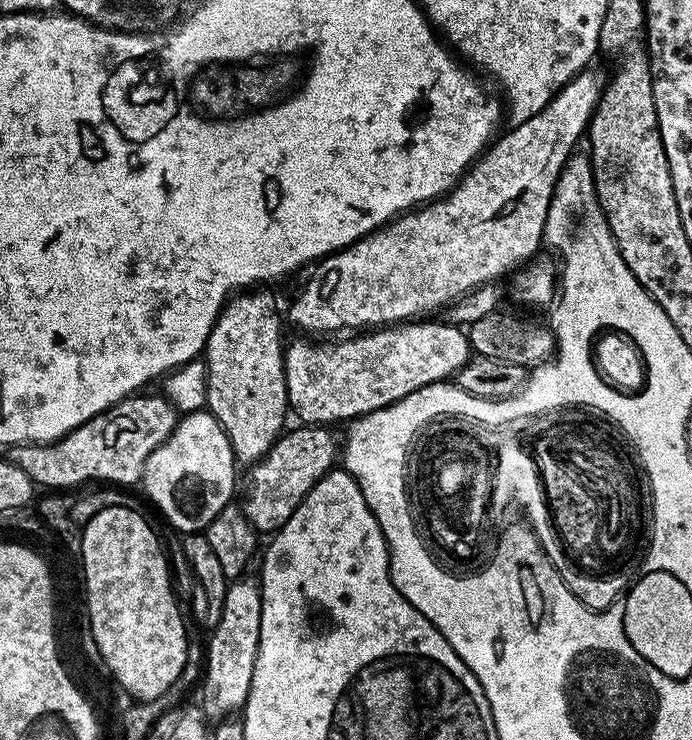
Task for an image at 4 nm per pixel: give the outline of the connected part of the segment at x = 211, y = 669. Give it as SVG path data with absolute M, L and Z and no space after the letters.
M259 579L233 580L226 590L222 610L215 617L216 629L208 644L206 640L206 663L202 668L204 701L202 707L209 721L219 722L235 717L243 709L250 694L250 682L254 674L254 662L260 645L262 626L262 594Z

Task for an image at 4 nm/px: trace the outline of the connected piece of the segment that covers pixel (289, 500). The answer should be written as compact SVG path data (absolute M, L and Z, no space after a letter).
M296 426L296 429L285 431L270 446L270 450L255 464L251 465L252 477L248 480L248 489L244 492L242 507L244 516L252 523L257 533L275 534L281 526L298 510L298 506L310 494L310 490L319 482L327 472L333 471L335 462L338 460L338 440L332 437L333 429L328 426Z

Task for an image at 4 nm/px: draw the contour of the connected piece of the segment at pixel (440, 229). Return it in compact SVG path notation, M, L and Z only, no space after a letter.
M585 70L583 72L578 73L578 75L571 82L569 82L569 84L565 84L564 89L562 89L562 91L560 91L560 93L558 93L558 95L554 97L554 99L548 105L546 105L541 112L539 112L538 114L534 114L534 118L530 118L526 122L522 122L521 124L517 124L515 126L509 127L507 129L509 132L506 133L505 136L503 136L503 134L497 135L495 139L493 139L492 143L489 144L488 147L485 148L484 151L480 153L476 163L473 164L472 167L469 168L468 171L465 172L464 175L461 176L459 180L457 180L455 186L451 190L449 190L446 195L441 196L440 199L438 200L430 200L428 201L427 204L421 204L420 207L418 208L413 208L409 211L400 213L400 215L397 216L395 220L389 220L387 224L382 225L381 228L377 228L376 231L372 232L370 235L364 236L362 239L354 241L351 244L351 246L349 246L349 248L342 248L340 249L339 252L334 252L330 256L323 257L323 259L321 259L319 263L317 263L315 267L311 269L311 271L313 270L313 272L312 272L312 277L310 277L308 280L308 285L306 285L305 288L302 289L301 292L298 293L297 296L293 298L292 305L289 306L288 312L286 308L287 323L289 320L289 322L292 323L293 326L296 327L298 331L300 331L297 333L307 334L309 337L312 338L324 338L327 337L324 336L327 334L327 332L340 332L336 334L347 333L344 332L347 330L347 328L356 328L352 330L375 330L385 326L391 326L393 324L415 322L421 318L431 317L433 314L443 313L445 309L447 309L448 305L454 303L455 300L462 299L462 297L468 295L468 293L473 292L475 288L480 288L484 284L491 284L493 282L499 281L501 279L499 276L506 275L505 277L507 277L509 273L511 273L513 270L519 269L521 265L523 265L525 262L531 261L533 257L535 257L537 253L539 253L536 251L539 250L540 244L542 245L542 241L544 240L544 227L546 226L546 222L548 221L548 211L550 210L550 202L552 201L552 195L554 194L554 190L556 189L556 183L558 182L558 178L562 174L562 170L564 169L564 167L568 165L568 159L570 159L572 155L574 155L574 153L577 151L576 143L578 143L579 140L581 143L582 137L585 135L585 133L587 133L588 124L590 123L590 121L592 120L592 116L596 112L596 107L598 106L598 102L600 101L600 96L602 95L602 93L604 93L604 85L606 83L605 73L602 74L600 72L592 72L592 71L593 70Z

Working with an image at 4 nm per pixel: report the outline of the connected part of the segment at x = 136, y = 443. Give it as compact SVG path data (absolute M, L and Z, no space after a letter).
M133 394L125 400L119 400L114 406L90 418L55 444L18 444L9 447L6 452L7 459L11 460L14 466L26 470L33 485L45 484L48 487L45 489L48 490L72 490L68 488L75 484L84 484L87 480L104 480L100 482L107 482L112 486L128 486L124 484L132 484L135 480L137 483L144 475L144 467L150 454L154 454L154 450L158 450L158 446L162 446L162 442L170 438L178 419L175 406L164 395L144 395L148 394Z

